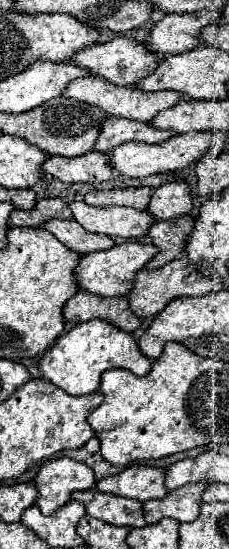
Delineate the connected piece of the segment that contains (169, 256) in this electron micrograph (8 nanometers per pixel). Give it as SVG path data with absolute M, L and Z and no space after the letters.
M181 216L177 220L167 220L167 222L153 222L147 236L151 238L153 246L157 248L157 254L153 260L145 264L147 270L155 270L165 266L167 262L175 260L181 256L185 242L193 230L193 218L191 216Z

